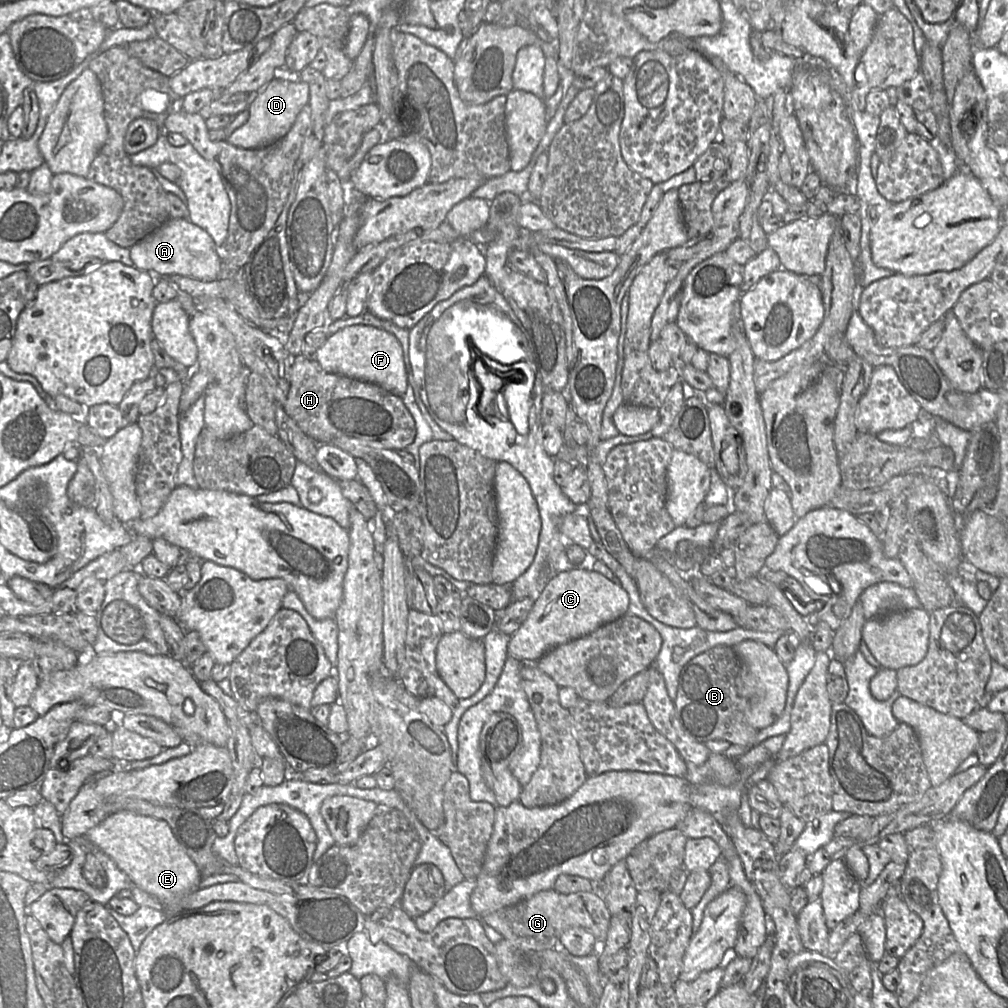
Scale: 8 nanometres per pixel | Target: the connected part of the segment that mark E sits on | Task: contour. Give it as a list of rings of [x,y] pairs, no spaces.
[[[122,810],[90,828],[85,836],[115,861],[135,887],[154,896],[167,914],[182,911],[182,900],[199,888],[202,876],[197,866],[162,819]]]

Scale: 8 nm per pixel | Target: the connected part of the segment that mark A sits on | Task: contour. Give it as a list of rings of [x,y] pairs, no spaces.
[[[169,218],[162,226],[134,244],[130,258],[134,266],[155,277],[180,275],[201,281],[218,280],[222,273],[222,252],[211,236],[188,218]]]

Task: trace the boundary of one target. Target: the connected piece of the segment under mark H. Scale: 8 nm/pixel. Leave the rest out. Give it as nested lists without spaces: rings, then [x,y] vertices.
[[[302,354],[292,357],[290,389],[282,408],[319,445],[331,444],[340,437],[351,437],[378,449],[404,450],[416,436],[415,421],[402,397],[375,383],[326,372],[316,360],[309,360]]]

